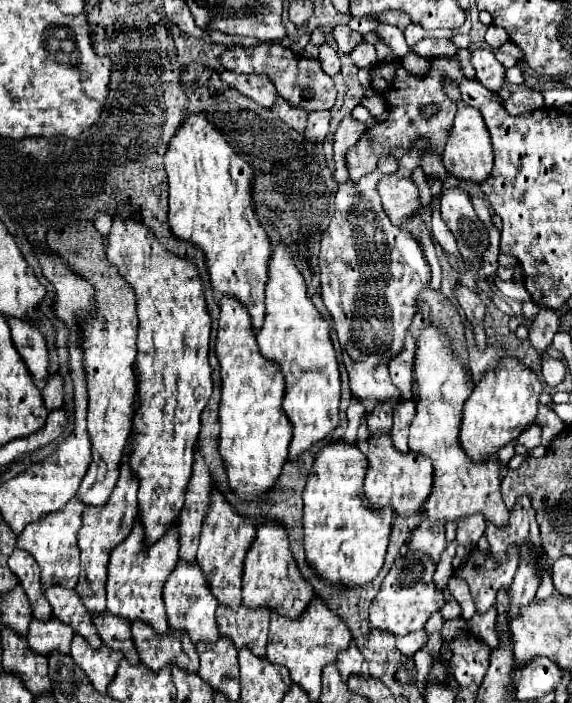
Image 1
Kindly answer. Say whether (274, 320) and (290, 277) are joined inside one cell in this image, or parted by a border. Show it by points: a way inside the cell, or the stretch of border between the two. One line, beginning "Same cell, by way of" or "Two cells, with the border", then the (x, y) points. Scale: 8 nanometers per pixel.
Same cell, by way of (284, 307)

